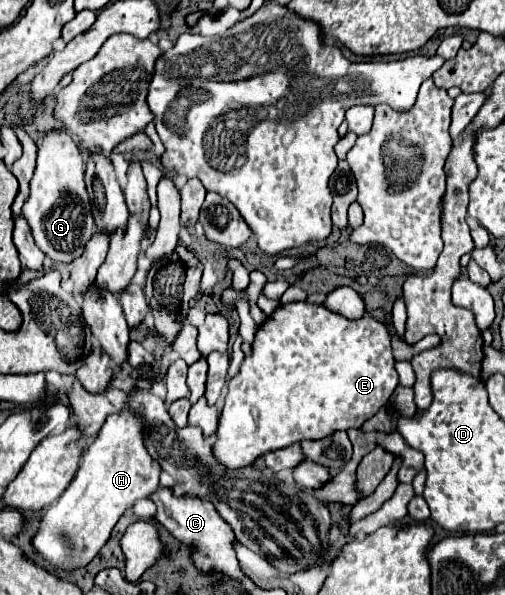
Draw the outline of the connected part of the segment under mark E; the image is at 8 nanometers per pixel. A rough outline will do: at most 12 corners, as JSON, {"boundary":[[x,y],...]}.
{"boundary":[[280,305],[228,383],[230,469],[358,429],[398,385],[366,315]]}

